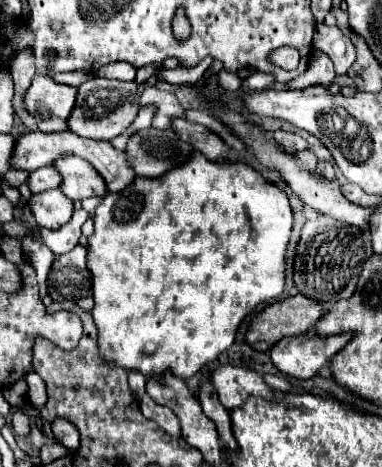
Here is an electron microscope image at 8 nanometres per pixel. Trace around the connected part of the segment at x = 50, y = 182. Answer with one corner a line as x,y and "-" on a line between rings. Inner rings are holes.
52,166
38,168
30,174
28,186
30,186
32,194
38,194
38,192
50,190
50,188
58,188
60,186
60,174
56,170
52,170

